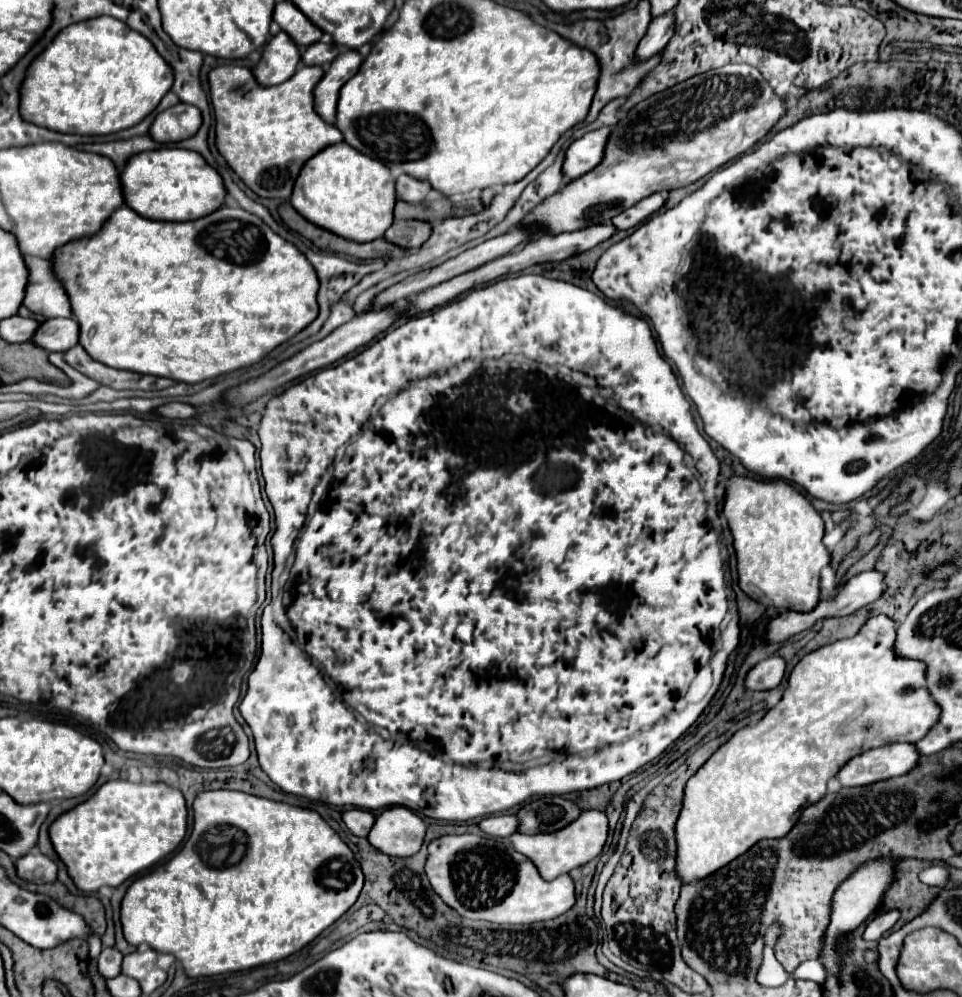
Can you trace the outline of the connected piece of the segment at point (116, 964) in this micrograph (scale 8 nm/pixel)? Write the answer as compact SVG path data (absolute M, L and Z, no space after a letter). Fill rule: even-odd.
M112 947L112 949L102 949L100 957L98 957L98 971L104 979L112 979L120 973L120 965L122 965L122 953Z

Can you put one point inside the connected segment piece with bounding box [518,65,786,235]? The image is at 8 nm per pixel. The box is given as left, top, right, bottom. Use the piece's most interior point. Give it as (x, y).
(716, 116)

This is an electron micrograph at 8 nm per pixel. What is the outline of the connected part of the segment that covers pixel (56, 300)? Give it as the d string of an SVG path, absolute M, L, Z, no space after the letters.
M24 257L28 267L28 287L22 305L42 317L72 317L70 301L62 283L52 273L52 263L38 257Z

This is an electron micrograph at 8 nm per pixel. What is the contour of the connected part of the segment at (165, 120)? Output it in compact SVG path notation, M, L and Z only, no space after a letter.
M178 103L156 115L150 127L150 137L156 143L178 143L196 135L200 123L202 115L194 105Z

